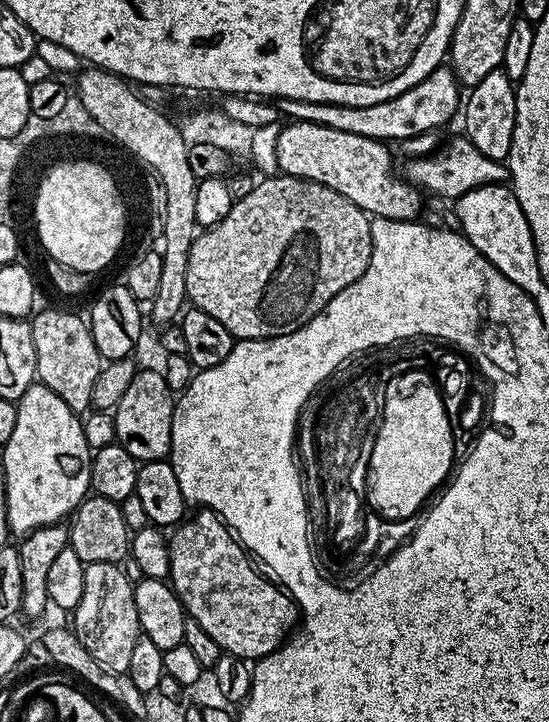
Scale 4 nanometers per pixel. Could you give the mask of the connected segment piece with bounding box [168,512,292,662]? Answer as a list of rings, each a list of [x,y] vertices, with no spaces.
[[[204,512],[204,516],[189,515],[171,533],[168,557],[170,583],[176,597],[183,602],[185,613],[191,620],[198,622],[198,626],[202,626],[202,630],[206,630],[206,634],[210,634],[210,638],[214,638],[214,642],[218,642],[225,653],[255,662],[274,652],[276,640],[280,640],[284,628],[292,624],[292,604],[288,604],[288,600],[284,600],[284,596],[280,596],[272,584],[260,580],[260,576],[252,572],[248,560],[244,560],[244,552],[232,544],[232,539],[228,537],[228,532],[224,532],[224,528],[220,528],[216,516],[208,516],[208,512]]]

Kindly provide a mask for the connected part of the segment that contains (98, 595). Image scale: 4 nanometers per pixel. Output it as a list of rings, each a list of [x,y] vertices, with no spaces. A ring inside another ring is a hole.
[[[98,562],[85,567],[86,590],[82,590],[82,602],[74,610],[76,637],[103,668],[110,672],[126,673],[135,643],[142,633],[138,622],[138,610],[134,610],[133,584],[128,581],[119,563]]]

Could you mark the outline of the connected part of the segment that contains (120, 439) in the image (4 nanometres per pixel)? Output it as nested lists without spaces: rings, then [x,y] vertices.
[[[141,367],[134,374],[134,382],[122,394],[122,402],[114,410],[116,443],[122,445],[138,462],[163,460],[172,451],[172,410],[174,394],[166,386],[163,371]]]

